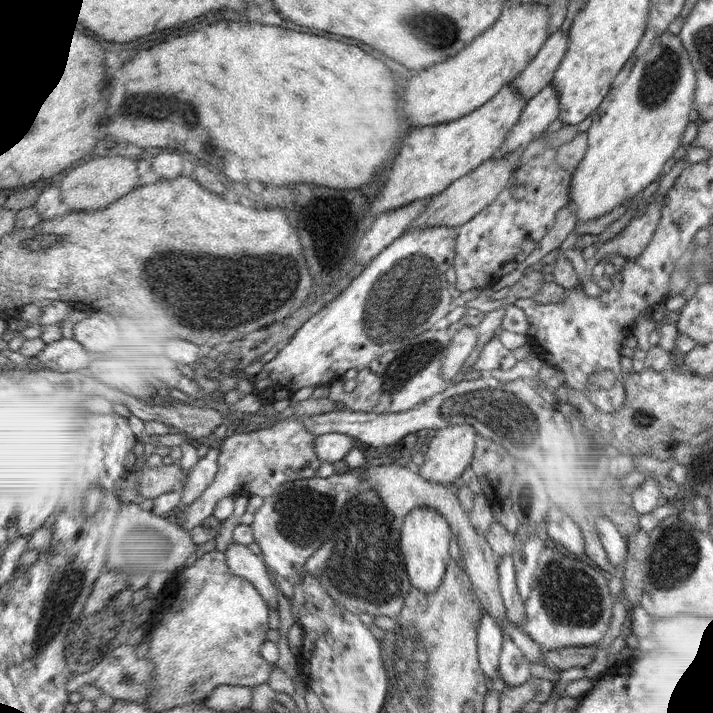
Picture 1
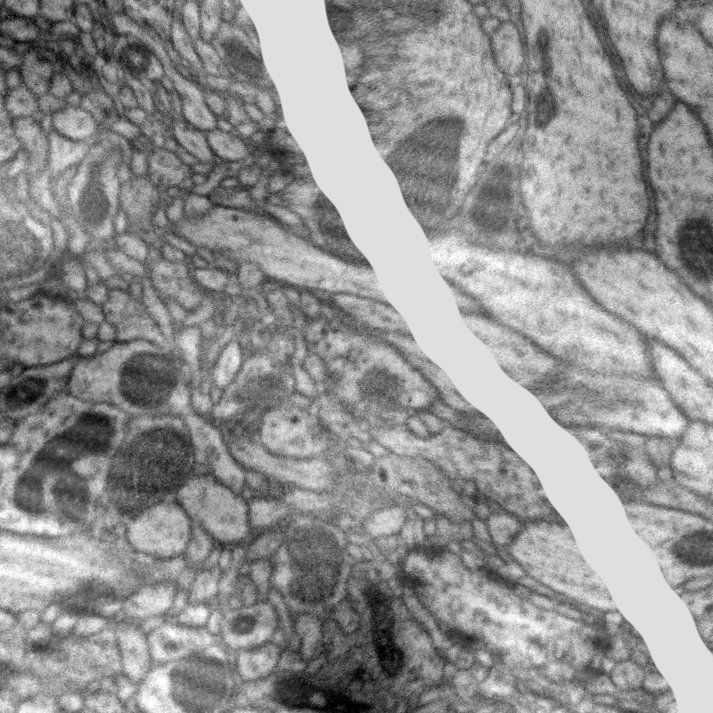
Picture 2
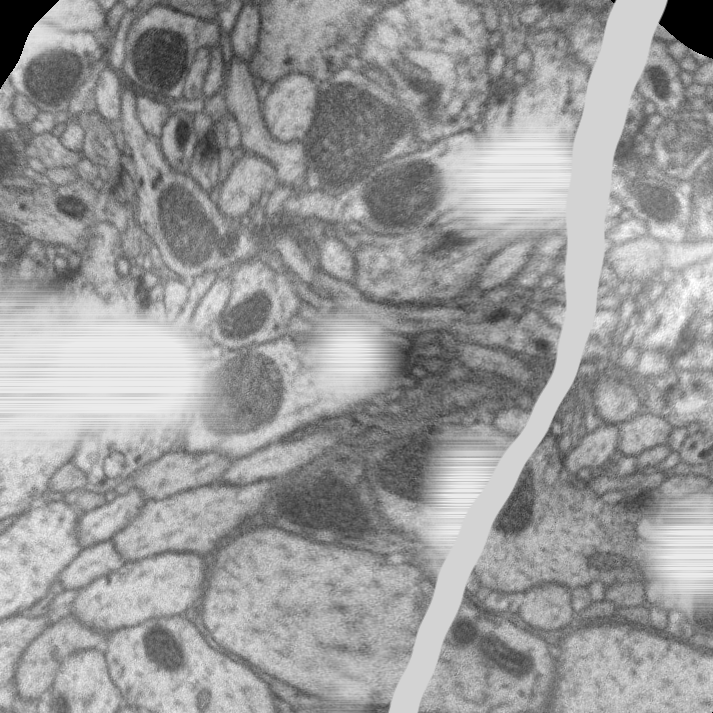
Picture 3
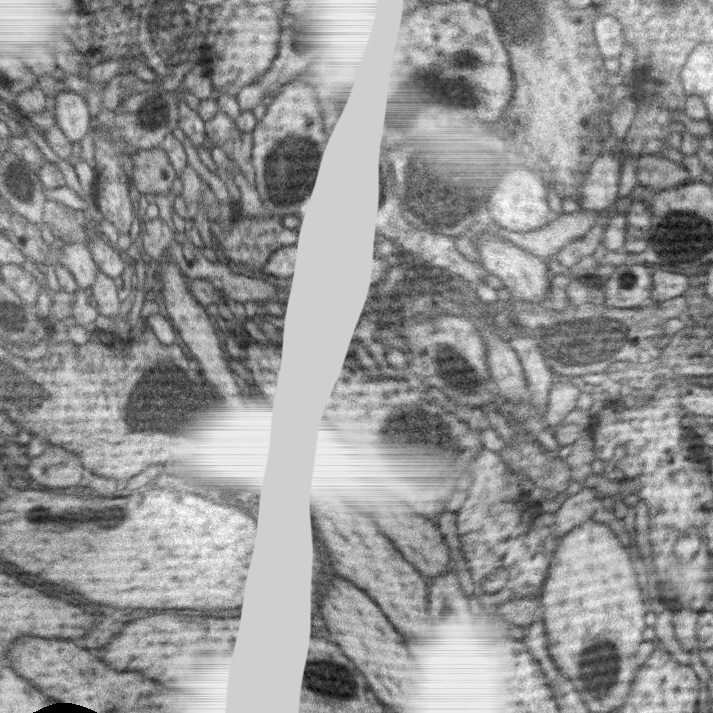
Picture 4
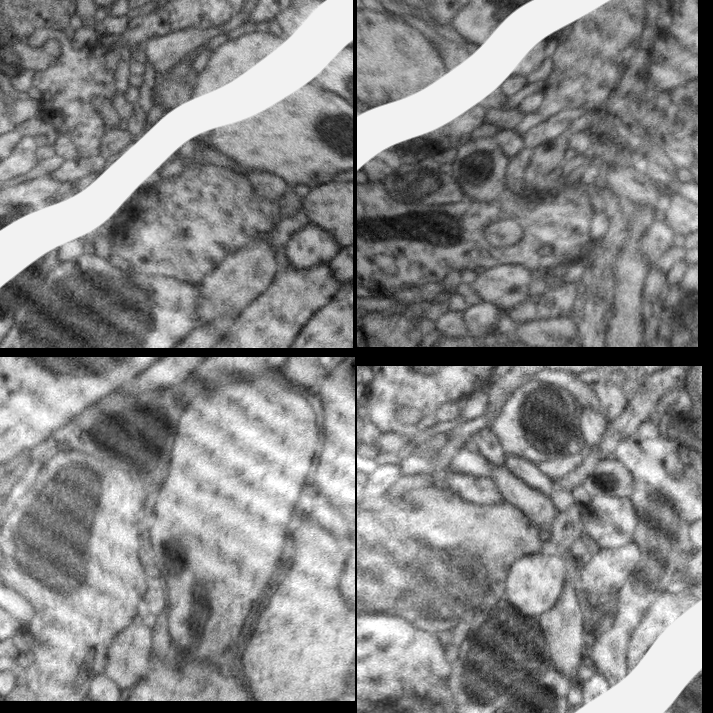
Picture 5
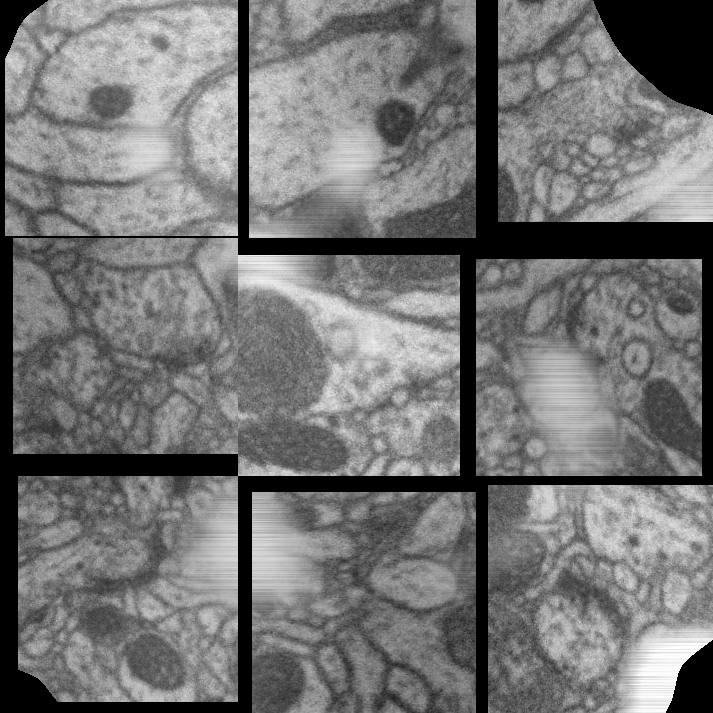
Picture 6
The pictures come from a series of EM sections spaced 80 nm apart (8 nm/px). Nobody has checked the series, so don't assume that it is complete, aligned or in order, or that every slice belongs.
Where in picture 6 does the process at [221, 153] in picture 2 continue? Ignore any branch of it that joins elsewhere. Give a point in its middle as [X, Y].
[563, 192]

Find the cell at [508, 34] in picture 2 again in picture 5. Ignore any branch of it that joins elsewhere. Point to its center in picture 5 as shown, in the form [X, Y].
[128, 654]

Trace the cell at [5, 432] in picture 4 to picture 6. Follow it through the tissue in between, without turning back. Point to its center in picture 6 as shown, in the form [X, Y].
[596, 45]

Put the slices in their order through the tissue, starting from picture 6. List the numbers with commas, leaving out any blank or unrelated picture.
6, 5, 1, 3, 4, 2

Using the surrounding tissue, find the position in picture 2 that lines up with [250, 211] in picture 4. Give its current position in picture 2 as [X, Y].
[186, 336]

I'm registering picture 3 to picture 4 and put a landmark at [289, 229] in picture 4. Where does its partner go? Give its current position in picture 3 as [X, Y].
[361, 233]

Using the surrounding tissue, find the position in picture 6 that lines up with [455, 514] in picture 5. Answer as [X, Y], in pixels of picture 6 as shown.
[444, 682]

